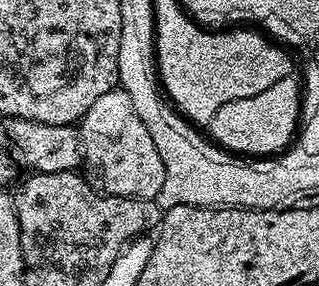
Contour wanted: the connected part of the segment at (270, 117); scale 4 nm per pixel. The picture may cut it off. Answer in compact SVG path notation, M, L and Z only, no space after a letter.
M286 76L250 98L225 102L207 125L208 137L221 148L242 156L271 156L284 151L296 135L303 92L296 77Z

